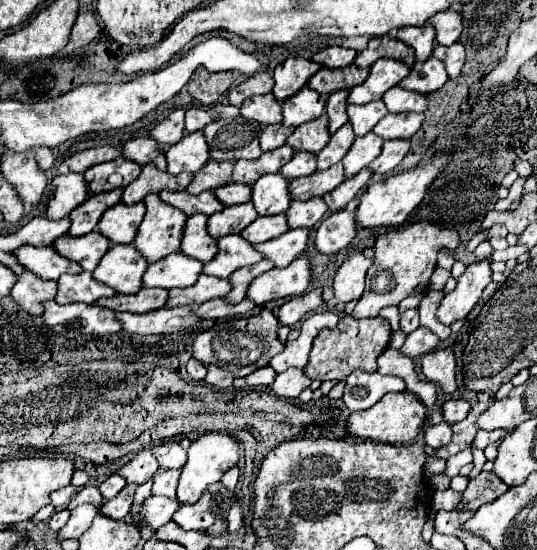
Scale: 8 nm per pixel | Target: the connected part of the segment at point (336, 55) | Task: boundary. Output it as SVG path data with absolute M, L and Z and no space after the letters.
M331 46L331 48L321 48L311 56L311 60L319 62L325 68L345 68L353 64L355 60L355 50L351 48L341 48L341 46Z

